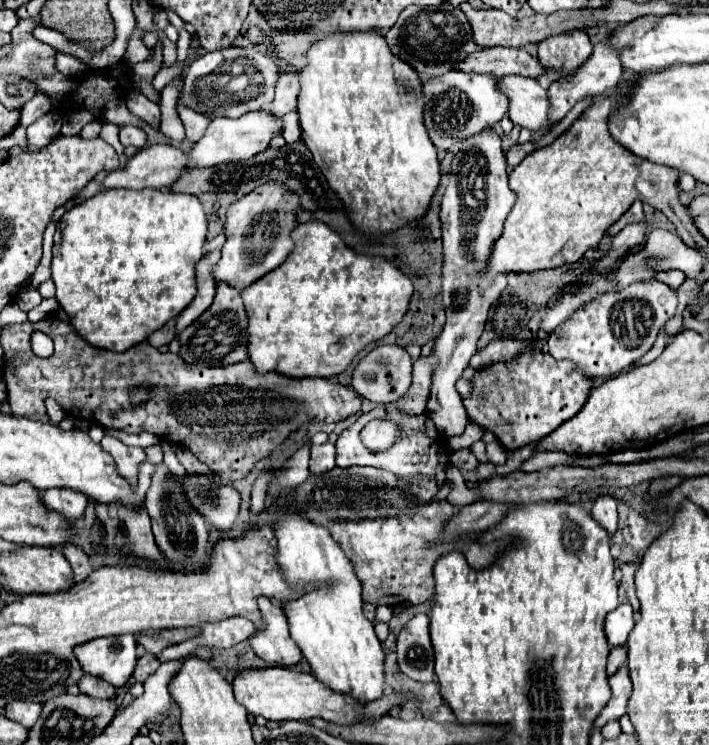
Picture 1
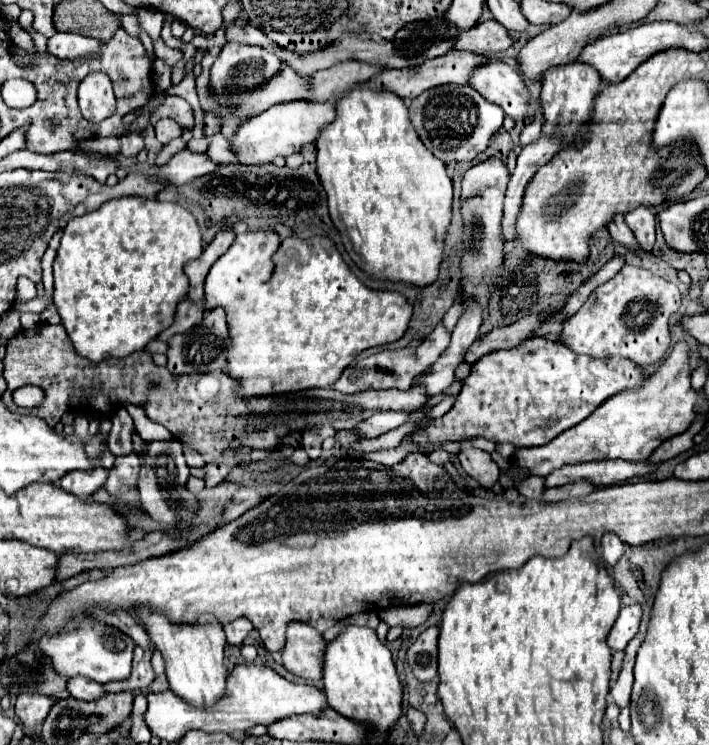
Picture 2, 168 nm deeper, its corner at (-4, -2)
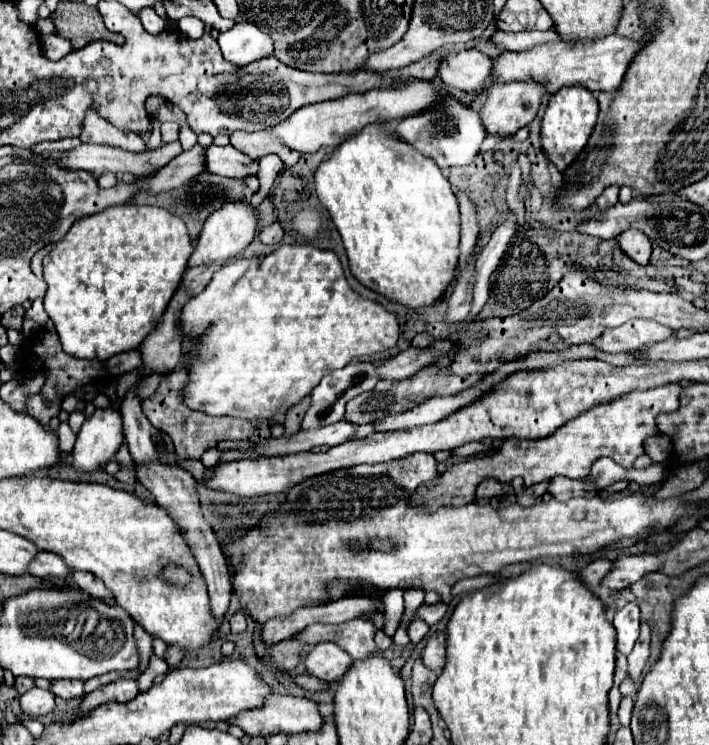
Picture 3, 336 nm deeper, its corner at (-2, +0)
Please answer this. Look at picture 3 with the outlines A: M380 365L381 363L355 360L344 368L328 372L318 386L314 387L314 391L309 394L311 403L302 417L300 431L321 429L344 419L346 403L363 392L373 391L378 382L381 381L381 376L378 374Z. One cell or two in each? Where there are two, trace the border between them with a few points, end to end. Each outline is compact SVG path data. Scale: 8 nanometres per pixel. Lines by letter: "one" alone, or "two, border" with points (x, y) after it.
A: one

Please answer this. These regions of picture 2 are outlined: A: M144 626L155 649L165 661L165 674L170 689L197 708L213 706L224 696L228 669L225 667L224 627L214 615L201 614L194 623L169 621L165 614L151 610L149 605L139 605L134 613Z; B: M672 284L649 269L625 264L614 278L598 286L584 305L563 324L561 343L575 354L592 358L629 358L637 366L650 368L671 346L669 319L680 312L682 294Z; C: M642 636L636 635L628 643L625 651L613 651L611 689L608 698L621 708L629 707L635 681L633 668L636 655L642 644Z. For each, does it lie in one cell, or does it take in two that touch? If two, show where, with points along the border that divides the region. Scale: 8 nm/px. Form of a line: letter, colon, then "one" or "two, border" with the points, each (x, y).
A: one
B: one
C: two, border (625, 651), (620, 671), (616, 681), (612, 684)

